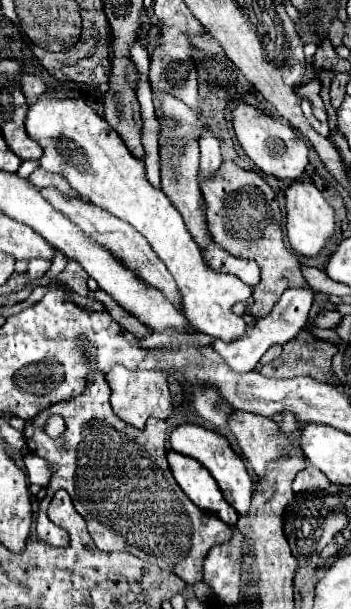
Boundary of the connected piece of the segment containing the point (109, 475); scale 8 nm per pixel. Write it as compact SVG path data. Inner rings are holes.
M96 374L88 380L86 390L66 402L58 402L34 416L26 422L22 434L32 454L44 458L50 464L52 480L46 492L46 498L40 502L40 518L36 518L36 532L38 538L50 546L68 546L70 538L68 532L60 526L54 526L48 516L46 508L56 492L56 488L64 488L76 506L76 510L82 514L82 518L88 524L88 532L94 540L94 544L102 552L128 552L138 556L140 560L146 560L150 564L156 564L164 570L170 570L178 574L186 584L196 584L202 580L202 562L212 546L226 544L228 542L228 526L222 524L222 520L210 516L208 512L202 512L198 506L192 504L190 498L184 496L178 482L172 476L172 470L166 462L166 438L168 438L168 426L164 420L148 420L144 430L130 428L130 424L118 420L110 408L110 388L102 374ZM60 414L66 420L66 432L62 438L52 440L44 432L44 424L48 416Z

